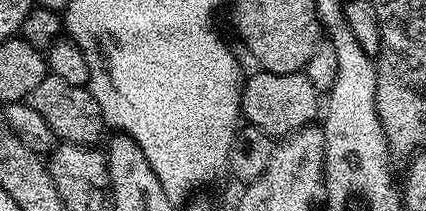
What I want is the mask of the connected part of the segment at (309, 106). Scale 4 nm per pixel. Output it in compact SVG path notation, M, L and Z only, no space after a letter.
M261 70L255 73L255 76L251 80L249 77L240 88L242 93L240 112L249 127L264 130L264 134L275 138L285 138L293 132L313 125L319 119L320 93L314 89L312 82L308 82L305 74L302 72L272 74Z

